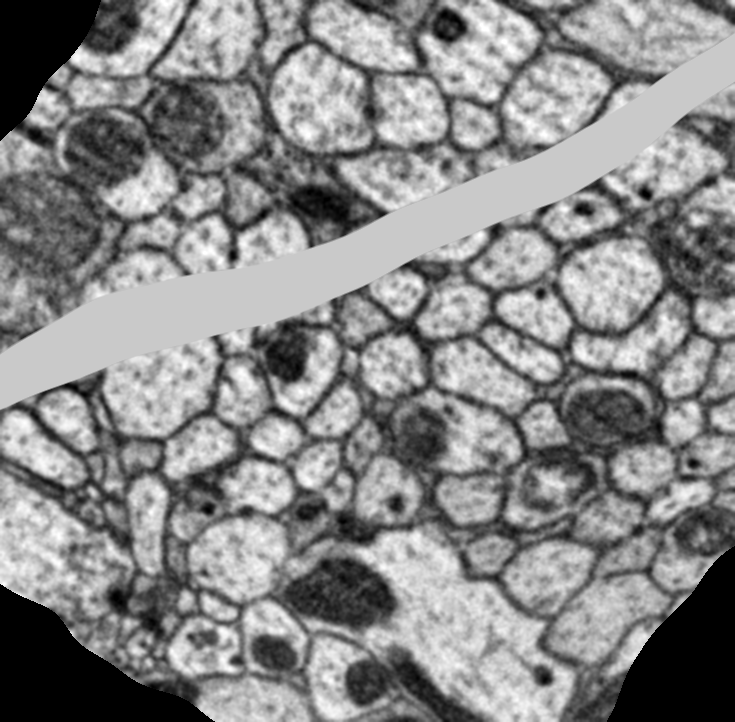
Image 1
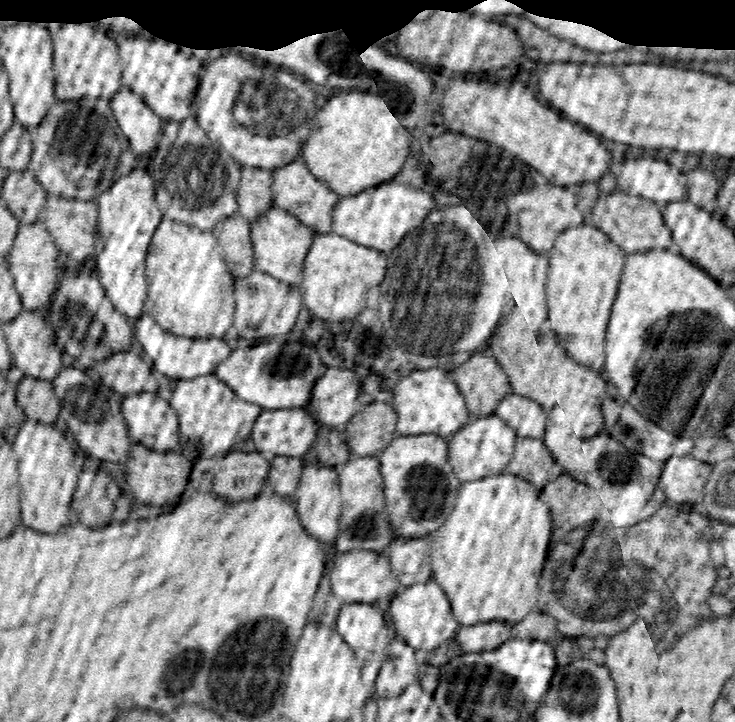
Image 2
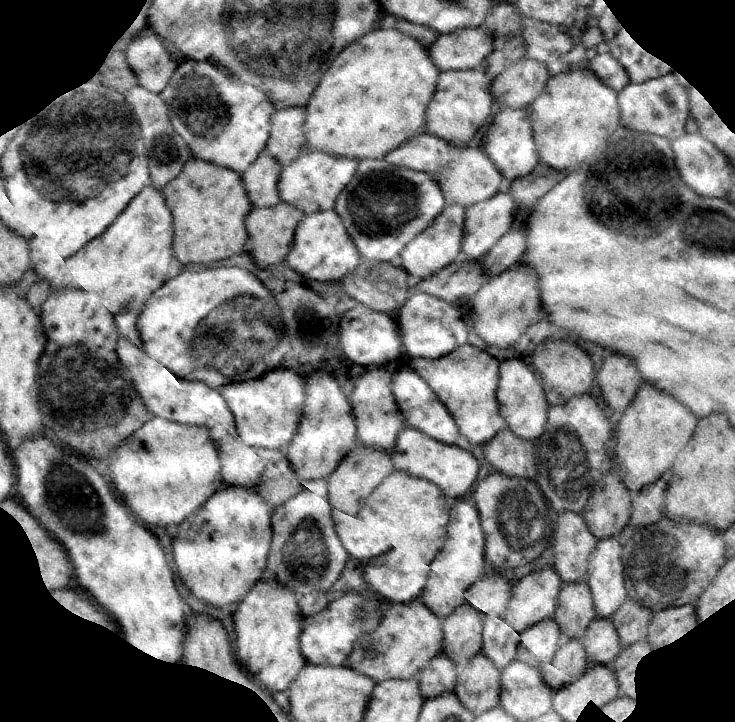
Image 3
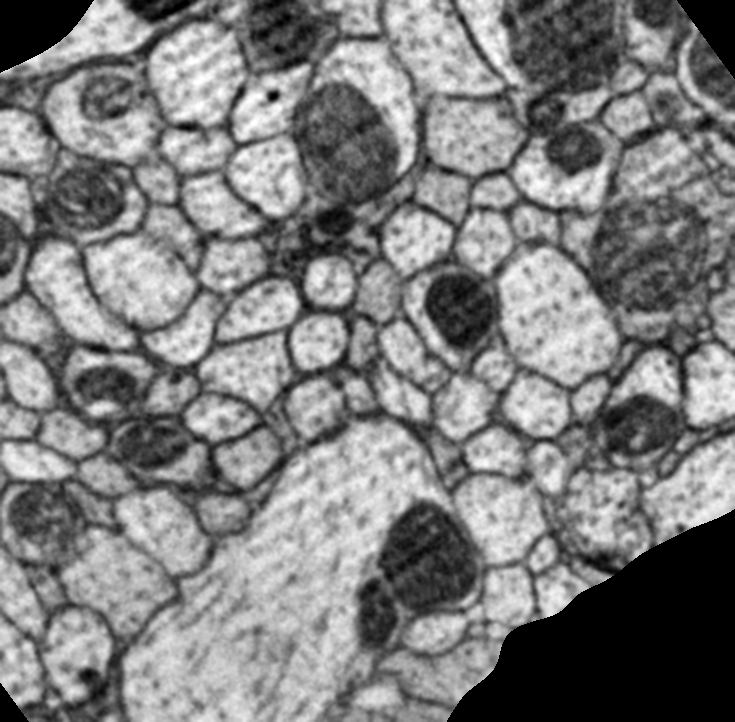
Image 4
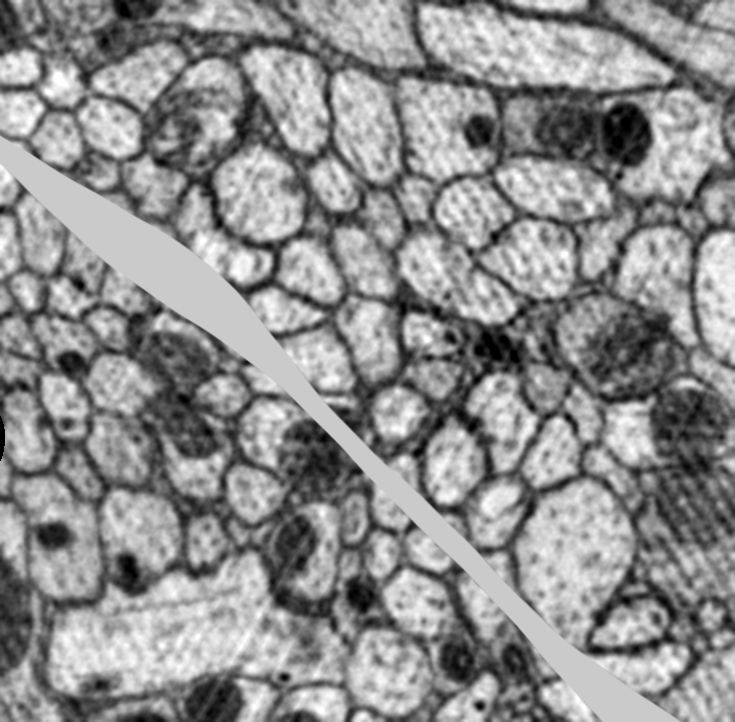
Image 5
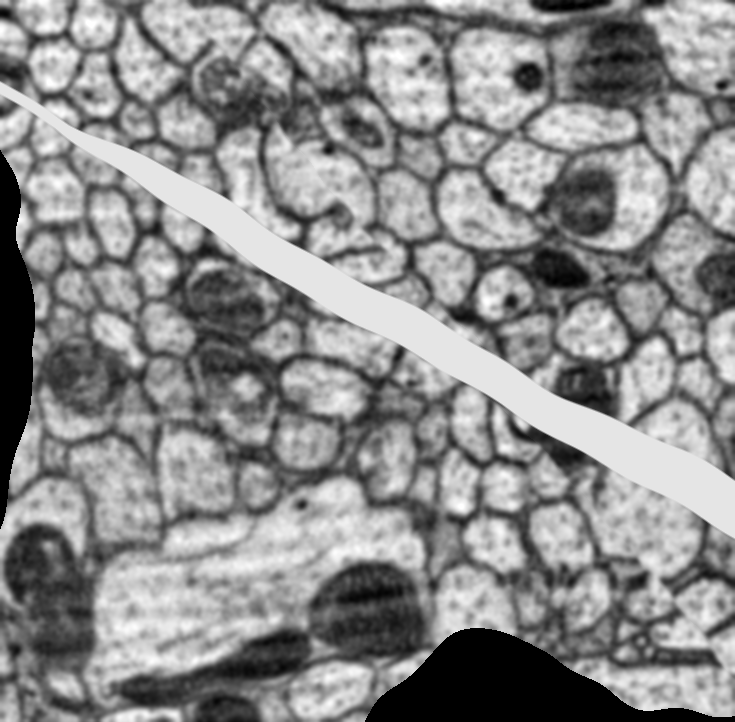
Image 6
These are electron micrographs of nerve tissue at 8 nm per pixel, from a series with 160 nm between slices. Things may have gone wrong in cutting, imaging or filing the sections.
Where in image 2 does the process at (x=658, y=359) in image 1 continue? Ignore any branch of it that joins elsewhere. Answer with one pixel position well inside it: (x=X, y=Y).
(x=127, y=213)

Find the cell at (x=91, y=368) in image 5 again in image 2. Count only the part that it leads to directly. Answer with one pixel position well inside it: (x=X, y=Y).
(x=32, y=346)

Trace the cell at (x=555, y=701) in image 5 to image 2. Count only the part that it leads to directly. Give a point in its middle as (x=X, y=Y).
(x=581, y=710)

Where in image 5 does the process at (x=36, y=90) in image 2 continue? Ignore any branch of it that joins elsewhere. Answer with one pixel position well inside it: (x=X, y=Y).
(x=111, y=128)

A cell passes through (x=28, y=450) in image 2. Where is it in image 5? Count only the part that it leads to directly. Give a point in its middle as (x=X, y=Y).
(x=142, y=536)

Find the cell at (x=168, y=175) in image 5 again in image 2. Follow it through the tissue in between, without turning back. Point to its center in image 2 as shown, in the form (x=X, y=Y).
(x=78, y=150)

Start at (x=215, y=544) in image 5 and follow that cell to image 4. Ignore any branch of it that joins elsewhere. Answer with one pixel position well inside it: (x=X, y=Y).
(x=219, y=515)

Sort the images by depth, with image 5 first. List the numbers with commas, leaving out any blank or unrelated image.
5, 1, 6, 3, 4, 2

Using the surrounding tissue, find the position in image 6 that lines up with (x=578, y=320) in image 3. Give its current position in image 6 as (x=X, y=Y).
(x=321, y=473)

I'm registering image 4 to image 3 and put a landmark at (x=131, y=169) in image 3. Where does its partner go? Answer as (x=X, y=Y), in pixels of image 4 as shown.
(x=536, y=78)

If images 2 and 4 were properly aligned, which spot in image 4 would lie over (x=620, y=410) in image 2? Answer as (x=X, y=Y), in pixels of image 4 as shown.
(x=524, y=98)

